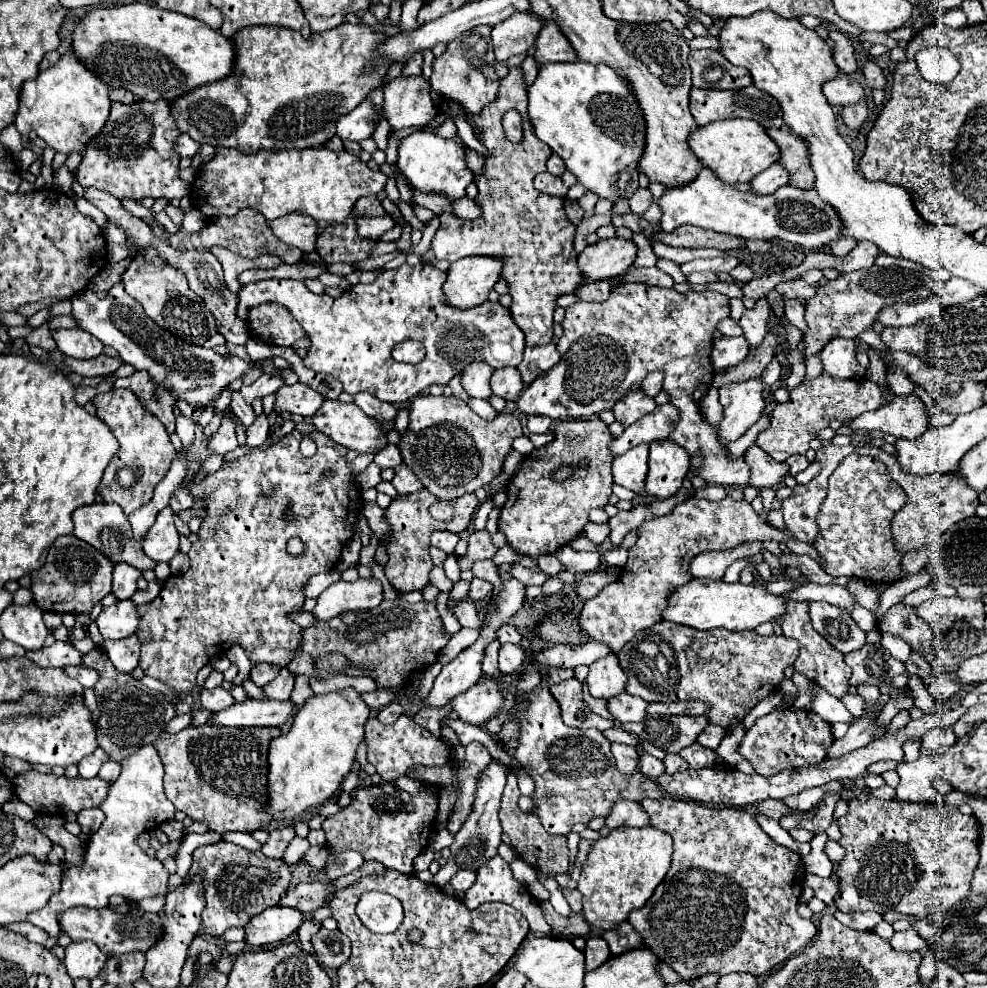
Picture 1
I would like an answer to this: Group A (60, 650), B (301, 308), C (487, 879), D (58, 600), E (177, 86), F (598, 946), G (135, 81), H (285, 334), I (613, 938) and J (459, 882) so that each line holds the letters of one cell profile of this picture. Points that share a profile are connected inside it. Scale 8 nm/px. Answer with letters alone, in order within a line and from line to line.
A
B
C
D
E G
F
H
I
J

